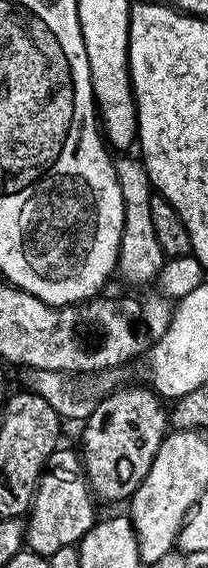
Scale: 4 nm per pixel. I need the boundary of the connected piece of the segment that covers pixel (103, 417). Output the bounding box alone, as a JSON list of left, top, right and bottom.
[79,386,167,501]

